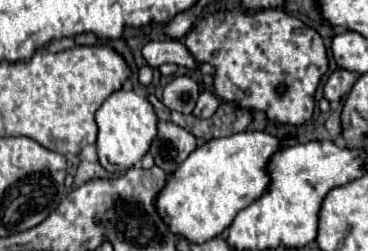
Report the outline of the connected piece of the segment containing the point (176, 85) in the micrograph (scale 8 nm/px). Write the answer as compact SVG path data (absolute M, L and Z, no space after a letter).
M182 75L182 77L174 77L162 93L162 103L170 109L170 111L180 111L180 113L192 113L196 101L200 95L200 87L194 79Z

